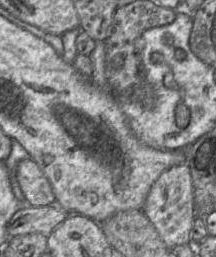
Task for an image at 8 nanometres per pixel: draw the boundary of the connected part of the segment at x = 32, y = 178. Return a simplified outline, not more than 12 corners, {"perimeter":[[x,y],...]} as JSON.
{"perimeter":[[32,159],[17,179],[28,205],[55,202],[49,180]]}

